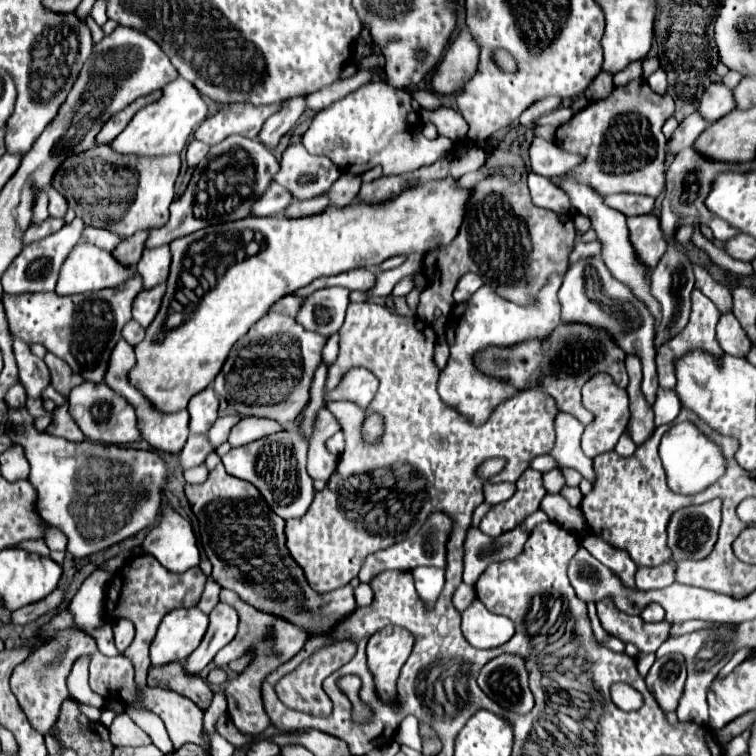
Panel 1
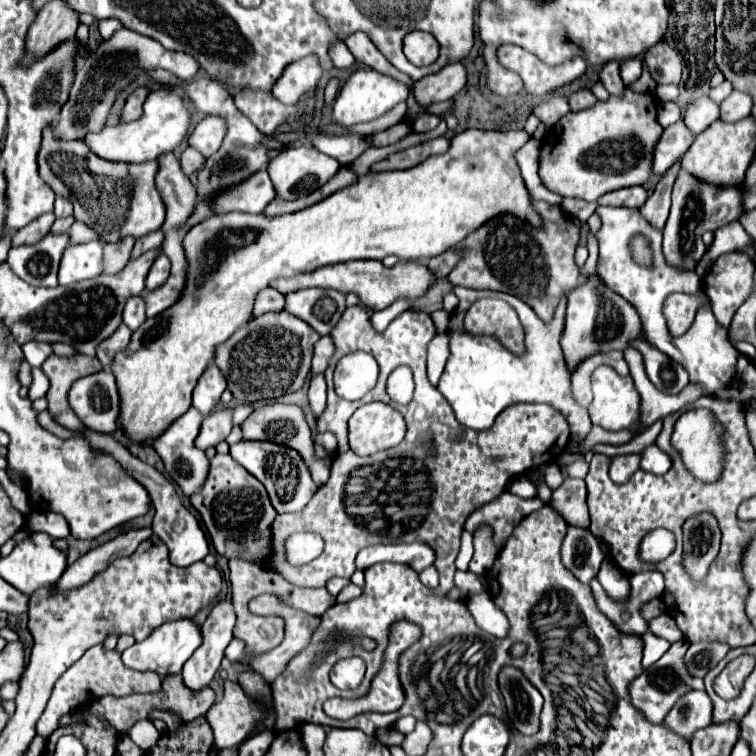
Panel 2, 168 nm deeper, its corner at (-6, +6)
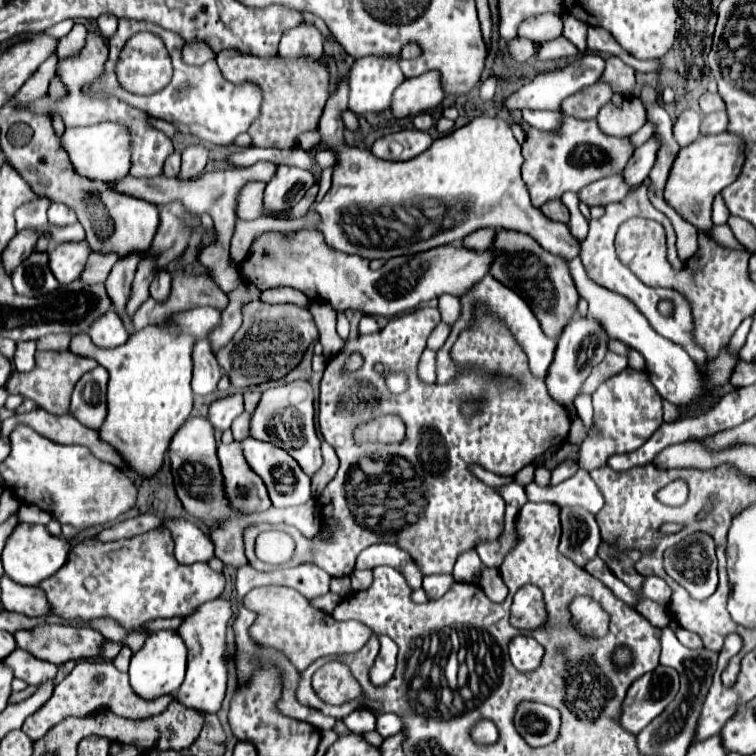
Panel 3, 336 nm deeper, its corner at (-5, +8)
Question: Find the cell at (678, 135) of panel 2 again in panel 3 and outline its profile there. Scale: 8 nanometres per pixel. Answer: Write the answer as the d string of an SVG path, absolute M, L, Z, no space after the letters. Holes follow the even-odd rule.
M651 138L647 140L641 148L637 148L629 160L629 164L623 170L623 180L627 186L639 186L651 172L653 162L655 162L655 154L657 154L659 144Z

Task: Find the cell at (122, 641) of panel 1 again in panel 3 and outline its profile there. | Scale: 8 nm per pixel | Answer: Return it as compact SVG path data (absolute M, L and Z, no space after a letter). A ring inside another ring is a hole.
M123 646L121 648L121 652L117 654L117 658L113 660L113 664L121 670L121 672L127 672L129 670L129 660L131 660L131 650L129 650L129 646Z

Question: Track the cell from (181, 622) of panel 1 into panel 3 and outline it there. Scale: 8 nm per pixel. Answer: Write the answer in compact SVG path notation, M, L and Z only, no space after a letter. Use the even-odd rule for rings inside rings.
M159 630L149 634L145 646L133 654L131 668L129 668L129 680L135 694L139 694L143 700L155 700L163 694L175 694L179 690L183 678L185 678L185 664L187 664L187 648L183 646L183 640L175 630Z

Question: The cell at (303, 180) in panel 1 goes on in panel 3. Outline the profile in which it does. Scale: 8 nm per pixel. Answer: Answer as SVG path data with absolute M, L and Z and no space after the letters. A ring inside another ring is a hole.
M277 166L263 194L263 214L285 214L315 184L311 172L297 166Z

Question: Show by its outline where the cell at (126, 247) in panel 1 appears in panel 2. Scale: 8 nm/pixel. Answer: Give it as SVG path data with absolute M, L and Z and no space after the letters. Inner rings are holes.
M126 236L124 240L104 246L104 272L106 274L118 274L130 262L134 242L136 242L134 236Z

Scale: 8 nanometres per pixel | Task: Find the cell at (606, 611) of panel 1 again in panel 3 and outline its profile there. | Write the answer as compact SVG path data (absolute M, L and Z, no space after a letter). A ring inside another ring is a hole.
M679 628L679 630L675 632L675 636L677 636L679 642L681 642L683 646L687 646L687 648L703 648L701 638L699 638L697 634L693 634L693 632L687 632L687 630Z

